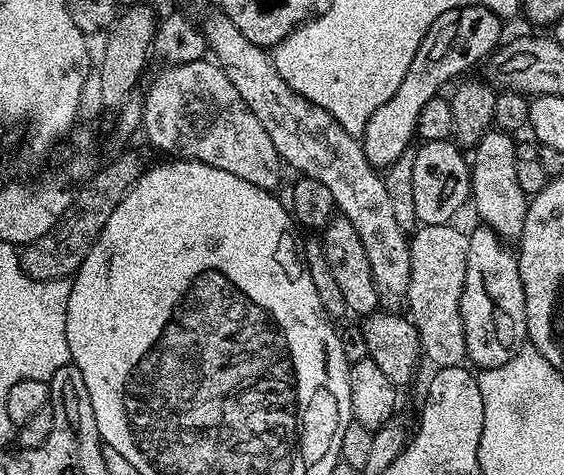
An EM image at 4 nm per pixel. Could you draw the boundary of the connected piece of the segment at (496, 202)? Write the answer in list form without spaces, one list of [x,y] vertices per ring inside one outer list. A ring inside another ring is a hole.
[[[497,128],[486,131],[484,136],[480,136],[477,145],[472,148],[472,165],[470,168],[470,197],[472,207],[479,214],[481,221],[490,230],[495,230],[499,238],[503,240],[521,239],[524,220],[526,219],[526,207],[528,205],[528,195],[520,188],[520,183],[516,181],[516,138],[513,133]]]

